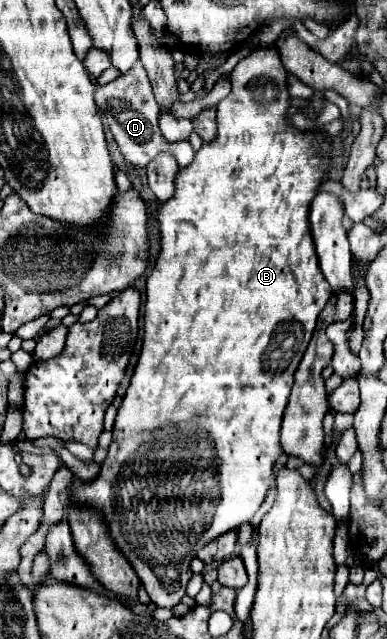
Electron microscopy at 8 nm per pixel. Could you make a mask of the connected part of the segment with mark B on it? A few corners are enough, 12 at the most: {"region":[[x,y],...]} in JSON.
{"region":[[274,46],[158,212],[98,476],[150,600],[274,482],[332,296]]}

